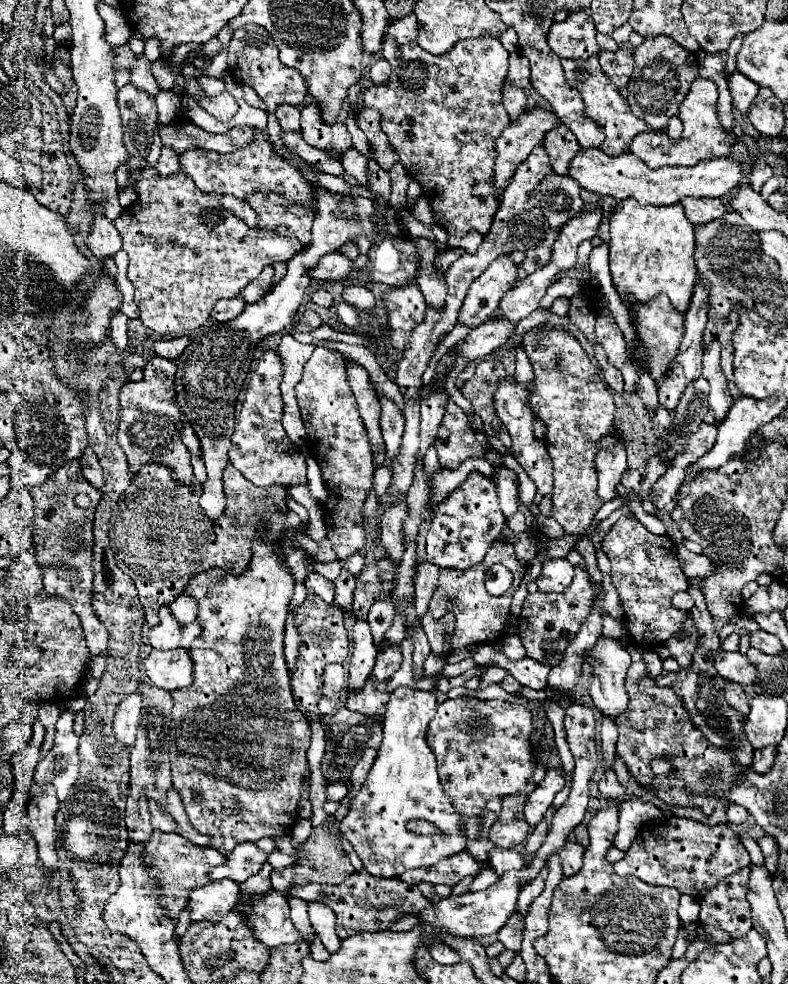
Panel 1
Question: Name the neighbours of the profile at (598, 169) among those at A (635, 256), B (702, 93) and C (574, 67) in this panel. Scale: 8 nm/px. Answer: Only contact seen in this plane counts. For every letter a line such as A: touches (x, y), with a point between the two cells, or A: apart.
A: touches (647, 205)
B: touches (672, 165)
C: touches (616, 153)

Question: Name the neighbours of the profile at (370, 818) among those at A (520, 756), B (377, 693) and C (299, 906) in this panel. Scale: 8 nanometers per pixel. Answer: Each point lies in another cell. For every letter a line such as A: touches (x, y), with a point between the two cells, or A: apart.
A: touches (438, 775)
B: touches (386, 705)
C: apart

